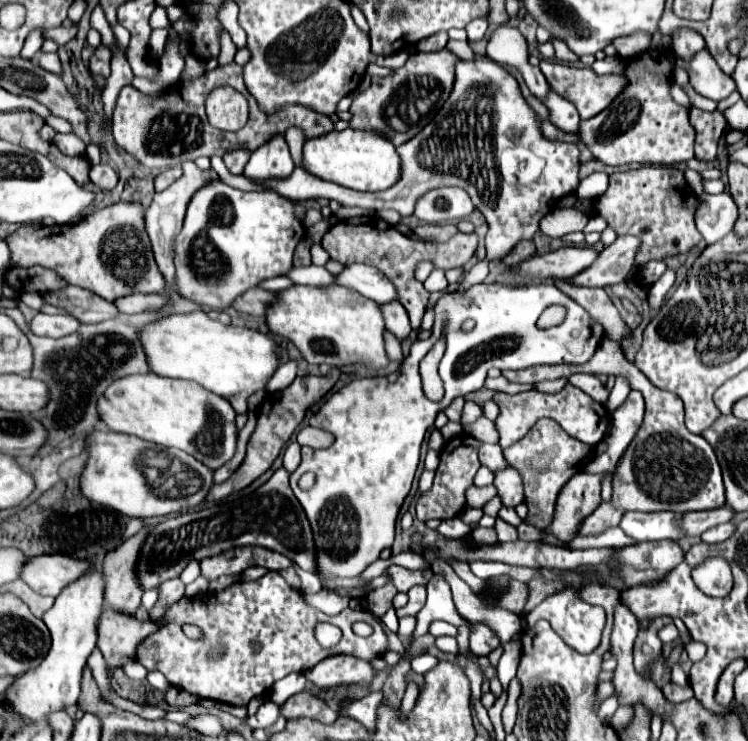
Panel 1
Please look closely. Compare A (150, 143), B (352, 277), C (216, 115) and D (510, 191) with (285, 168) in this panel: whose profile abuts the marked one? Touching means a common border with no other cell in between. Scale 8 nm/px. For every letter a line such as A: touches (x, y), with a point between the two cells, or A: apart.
A: touches (267, 142)
B: apart
C: apart
D: touches (280, 178)

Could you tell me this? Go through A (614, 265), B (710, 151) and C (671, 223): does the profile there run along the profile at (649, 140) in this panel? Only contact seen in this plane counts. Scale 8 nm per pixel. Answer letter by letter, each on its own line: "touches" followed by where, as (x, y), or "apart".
A: apart
B: touches (695, 132)
C: touches (651, 165)

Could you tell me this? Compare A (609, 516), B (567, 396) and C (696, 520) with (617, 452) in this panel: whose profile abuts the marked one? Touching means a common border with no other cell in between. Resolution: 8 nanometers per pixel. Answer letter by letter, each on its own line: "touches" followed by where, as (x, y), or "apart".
A: touches (636, 431)
B: touches (609, 426)
C: apart

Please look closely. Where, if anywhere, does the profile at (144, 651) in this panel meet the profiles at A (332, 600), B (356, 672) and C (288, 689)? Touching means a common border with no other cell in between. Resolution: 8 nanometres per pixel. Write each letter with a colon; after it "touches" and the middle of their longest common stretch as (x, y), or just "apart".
A: touches (322, 610)
B: touches (336, 655)
C: touches (282, 678)

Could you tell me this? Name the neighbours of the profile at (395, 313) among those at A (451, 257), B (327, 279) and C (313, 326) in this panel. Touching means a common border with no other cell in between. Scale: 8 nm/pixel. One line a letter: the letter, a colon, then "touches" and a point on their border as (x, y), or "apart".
A: touches (406, 312)
B: apart
C: touches (383, 318)

